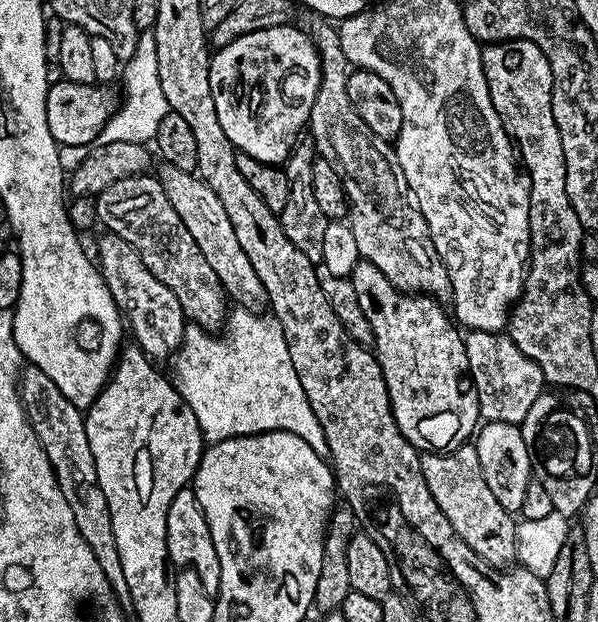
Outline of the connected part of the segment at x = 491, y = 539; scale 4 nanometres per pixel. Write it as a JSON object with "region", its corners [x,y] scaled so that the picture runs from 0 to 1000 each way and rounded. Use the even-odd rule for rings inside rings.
{"region":[[[781,712],[751,728],[706,728],[704,736],[716,789],[722,789],[722,802],[729,802],[763,860],[769,860],[769,867],[776,867],[776,873],[783,873],[783,879],[789,879],[789,886],[796,886],[796,892],[808,895],[818,908],[858,910],[866,894],[863,838],[853,823],[829,809],[829,796],[816,789],[798,720]]]}

